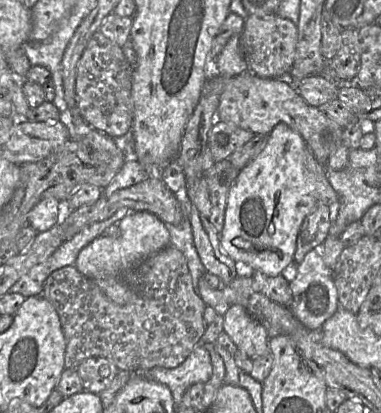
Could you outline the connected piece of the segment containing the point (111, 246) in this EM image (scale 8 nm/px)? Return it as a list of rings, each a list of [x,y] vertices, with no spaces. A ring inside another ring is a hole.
[[[131,210],[114,224],[119,226],[118,234],[96,237],[79,252],[74,266],[81,274],[92,279],[111,301],[118,305],[126,305],[135,300],[135,294],[123,282],[121,275],[167,247],[170,244],[170,233],[164,221],[153,213],[143,210]]]

